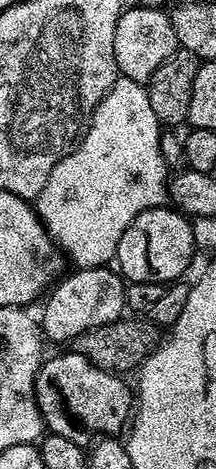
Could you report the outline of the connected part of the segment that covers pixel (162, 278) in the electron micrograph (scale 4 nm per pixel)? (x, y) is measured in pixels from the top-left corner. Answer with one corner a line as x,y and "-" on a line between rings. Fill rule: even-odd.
169,205
152,207
139,213
139,217
131,221
123,237
119,237
115,263
120,274
129,283
168,285
184,276
181,274
188,269
189,262
193,259
193,251
197,250
198,245
193,236
193,225
188,214

